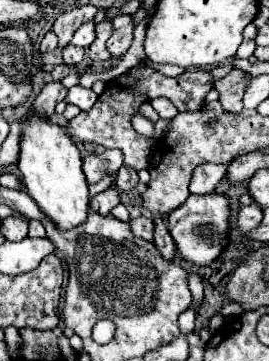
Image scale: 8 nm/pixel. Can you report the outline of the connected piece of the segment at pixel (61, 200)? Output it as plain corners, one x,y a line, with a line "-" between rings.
28,109
22,115
22,137
20,137
18,169
28,195
40,205
40,209
60,227
72,229
86,221
88,215
88,183
82,173
82,157
68,131
48,121
38,111

